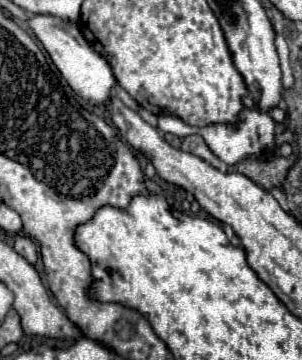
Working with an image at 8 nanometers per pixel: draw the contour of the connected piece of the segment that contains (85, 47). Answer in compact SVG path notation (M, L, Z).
M34 15L34 17L30 17L28 25L34 31L34 35L38 37L38 41L44 45L50 59L54 61L54 65L58 67L58 71L62 73L62 77L66 79L66 83L72 87L72 91L76 95L80 95L84 101L88 101L92 105L106 105L110 101L112 89L116 87L112 69L110 69L108 61L86 43L86 39L78 31L76 23L62 21L52 15Z

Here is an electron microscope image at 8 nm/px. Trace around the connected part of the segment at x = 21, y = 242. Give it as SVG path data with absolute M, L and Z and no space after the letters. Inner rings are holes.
M18 235L16 237L16 241L14 241L14 251L16 253L20 253L28 263L36 263L36 259L38 259L38 251L36 251L36 245L34 245L34 241L32 239L28 239L28 237L24 237L24 235Z

